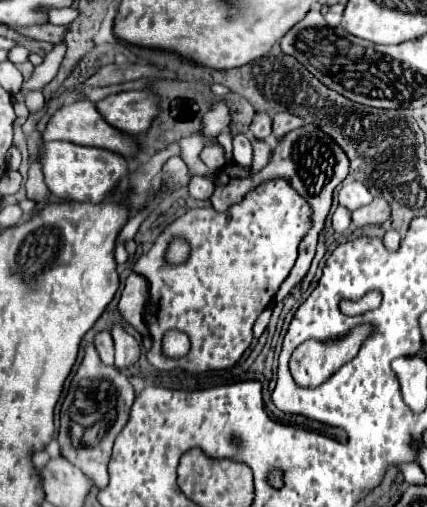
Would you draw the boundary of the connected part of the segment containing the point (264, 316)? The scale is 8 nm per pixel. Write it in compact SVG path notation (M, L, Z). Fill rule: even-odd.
M273 306L267 307L260 315L259 318L257 318L254 326L253 326L253 334L254 338L258 339L264 331L267 329L267 326L269 324L270 318L272 316L273 312Z

